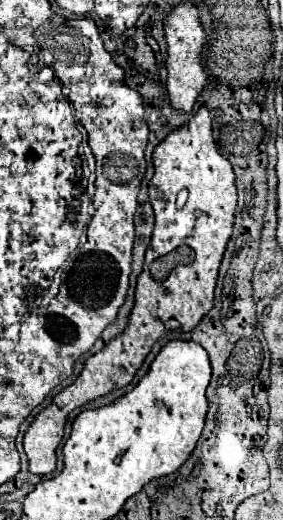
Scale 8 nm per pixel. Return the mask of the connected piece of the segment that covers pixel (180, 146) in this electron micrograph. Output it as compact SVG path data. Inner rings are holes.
M200 107L198 113L188 121L188 127L180 127L176 129L174 133L170 133L156 149L154 149L154 177L150 181L150 205L154 209L154 215L156 215L156 225L154 225L154 233L152 233L152 239L150 239L150 245L146 249L146 261L144 261L144 271L138 275L138 285L136 285L136 305L130 313L130 319L128 319L128 327L124 329L122 335L114 337L100 353L92 355L80 377L66 389L62 389L52 405L48 405L46 409L42 409L36 419L32 421L26 437L24 437L24 451L28 455L28 461L30 461L30 471L36 473L36 475L48 475L56 469L56 447L60 443L60 439L64 437L64 425L68 421L68 415L80 407L80 405L86 405L88 401L94 401L96 397L102 397L114 389L122 389L126 387L136 371L140 369L142 361L146 359L146 355L150 353L152 345L160 339L160 335L164 333L164 323L170 321L170 319L176 319L180 321L180 325L184 329L194 329L200 319L214 307L214 289L216 289L216 279L218 279L218 269L220 269L220 261L224 257L224 251L226 251L226 245L232 237L232 227L234 227L234 211L236 211L236 185L234 185L234 171L232 171L232 165L230 161L226 161L222 157L222 153L218 151L216 143L214 143L214 137L212 137L212 119L210 119L210 113L206 107ZM180 191L188 191L188 199L184 203L178 203L178 193ZM182 245L188 245L194 253L196 253L196 259L190 267L176 267L170 277L162 283L154 281L150 277L150 263L170 251L174 251L176 247L182 247Z

